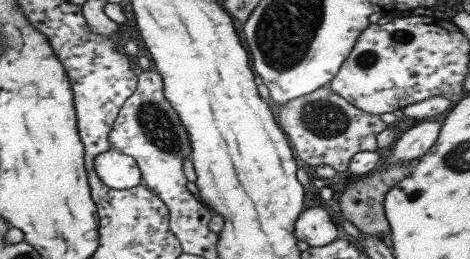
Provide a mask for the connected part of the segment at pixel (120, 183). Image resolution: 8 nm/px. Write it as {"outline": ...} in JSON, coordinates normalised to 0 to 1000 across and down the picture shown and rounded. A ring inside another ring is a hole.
{"outline":[[[245,575],[204,606],[204,664],[223,714],[249,734],[296,722],[300,707],[298,660],[287,618]]]}

